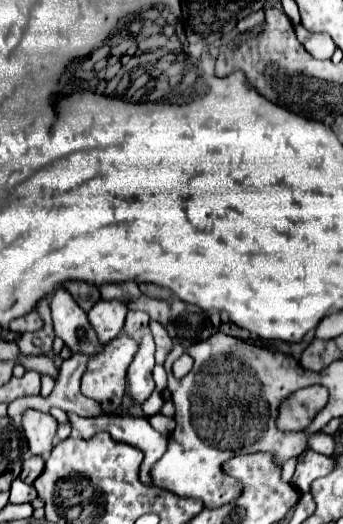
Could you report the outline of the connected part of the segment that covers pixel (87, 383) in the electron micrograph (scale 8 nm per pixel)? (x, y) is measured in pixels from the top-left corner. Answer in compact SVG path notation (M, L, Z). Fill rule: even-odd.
M120 334L120 338L108 342L104 352L88 360L82 378L82 394L98 400L106 414L112 414L122 402L126 388L126 370L136 350L138 344L130 336Z

